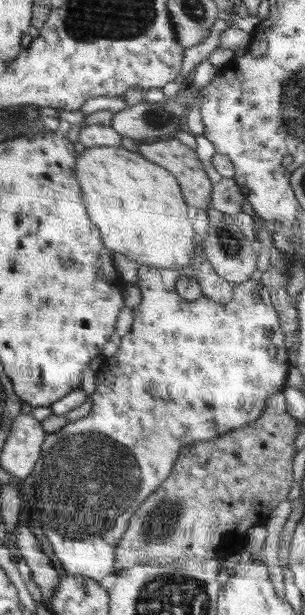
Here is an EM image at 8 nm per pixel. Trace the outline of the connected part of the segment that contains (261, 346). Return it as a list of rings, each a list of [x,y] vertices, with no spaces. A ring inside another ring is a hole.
[[[142,265],[138,270],[139,290],[142,291],[142,300],[133,310],[133,324],[129,334],[121,337],[121,345],[113,357],[105,358],[98,363],[96,371],[96,388],[92,395],[92,406],[89,414],[79,420],[68,422],[59,431],[47,433],[40,458],[32,471],[35,477],[35,486],[21,486],[20,497],[22,499],[21,517],[22,519],[39,519],[41,527],[50,541],[55,555],[62,563],[65,572],[73,575],[84,575],[100,582],[107,575],[115,573],[115,546],[127,529],[127,523],[137,508],[168,478],[172,468],[178,459],[180,450],[193,443],[212,441],[220,435],[230,433],[235,427],[245,427],[247,423],[253,423],[260,419],[262,411],[265,410],[266,402],[272,395],[281,394],[285,389],[285,377],[289,371],[287,363],[287,347],[285,347],[285,337],[280,334],[279,327],[280,314],[276,310],[275,304],[271,301],[270,293],[261,285],[259,279],[251,279],[249,282],[237,284],[232,293],[232,300],[222,304],[209,299],[207,296],[200,297],[195,301],[187,301],[176,292],[176,282],[182,276],[193,277],[194,272],[190,266],[181,269],[157,269]],[[265,329],[273,329],[271,337],[265,335]],[[39,510],[38,517],[31,517]]]

